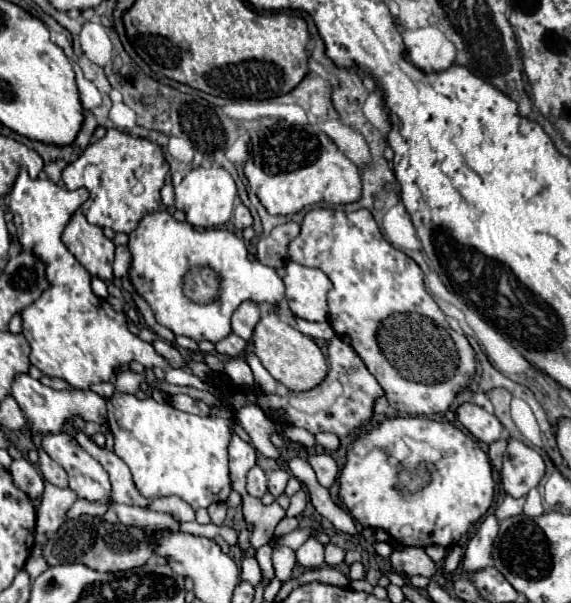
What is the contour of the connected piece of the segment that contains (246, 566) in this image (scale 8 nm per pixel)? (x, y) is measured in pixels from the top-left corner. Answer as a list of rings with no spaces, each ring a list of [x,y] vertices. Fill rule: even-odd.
[[[243,558],[243,580],[248,580],[254,587],[261,581],[257,576],[257,560],[255,558]]]

